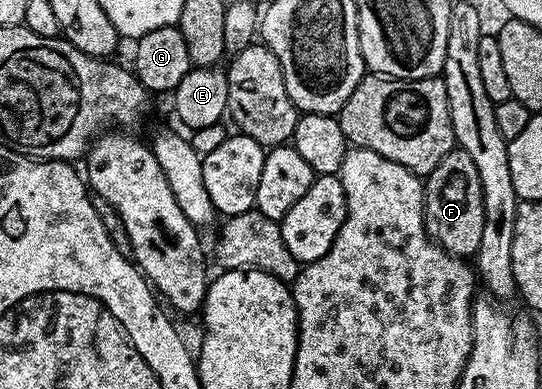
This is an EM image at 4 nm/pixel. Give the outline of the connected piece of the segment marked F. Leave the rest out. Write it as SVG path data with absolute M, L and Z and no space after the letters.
M454 150L450 154L446 154L446 158L442 158L442 162L438 162L438 166L434 166L434 170L428 173L424 180L424 228L428 232L428 236L432 239L439 248L446 250L452 256L461 258L475 257L478 250L478 242L482 242L482 225L486 219L486 210L482 210L482 182L478 182L478 169L474 167L474 161L470 159L470 154Z

